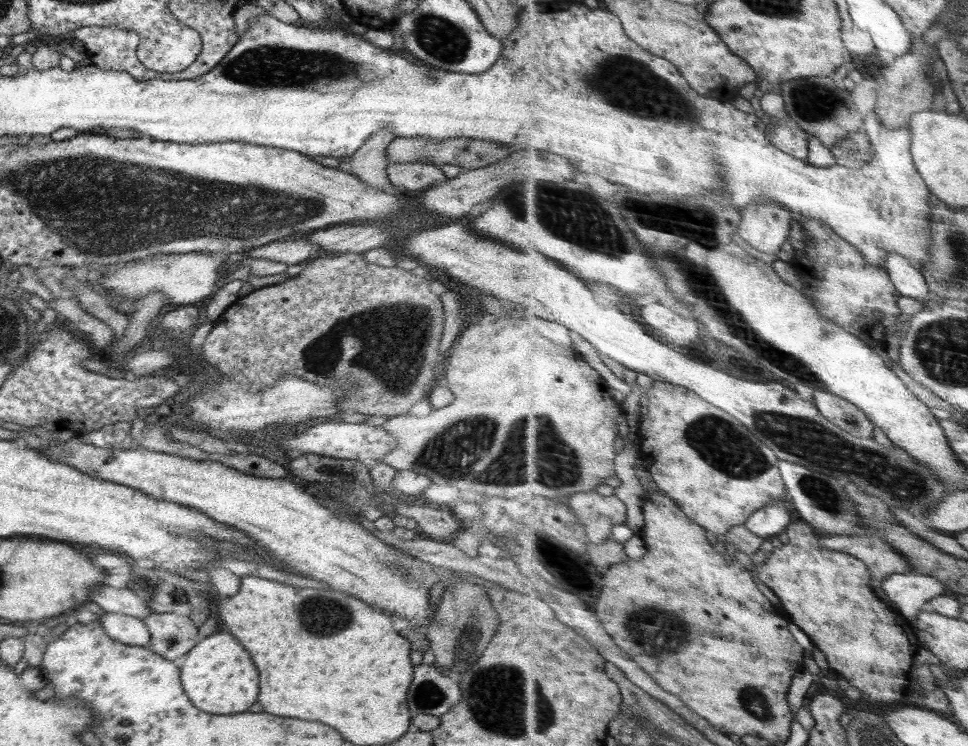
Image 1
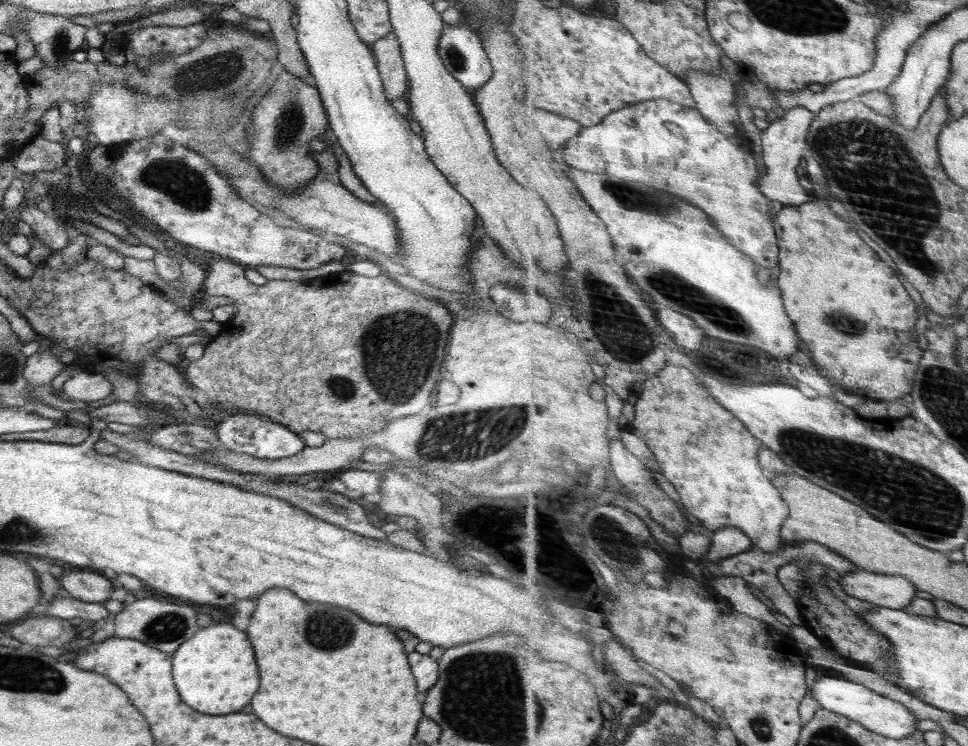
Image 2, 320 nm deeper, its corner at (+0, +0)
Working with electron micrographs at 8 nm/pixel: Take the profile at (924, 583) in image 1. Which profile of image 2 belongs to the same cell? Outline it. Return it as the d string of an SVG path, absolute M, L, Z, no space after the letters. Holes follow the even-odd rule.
M864 570L841 574L840 584L850 596L891 609L903 609L912 604L919 590L917 584L905 576Z

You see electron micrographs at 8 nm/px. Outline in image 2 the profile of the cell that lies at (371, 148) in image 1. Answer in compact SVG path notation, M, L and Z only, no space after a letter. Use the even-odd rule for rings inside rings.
M394 31L375 40L370 47L377 62L386 98L390 102L397 98L406 98L409 82L402 51Z

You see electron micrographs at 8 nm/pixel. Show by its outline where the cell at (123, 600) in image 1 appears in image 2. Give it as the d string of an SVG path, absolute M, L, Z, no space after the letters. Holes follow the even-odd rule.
M74 570L74 572L56 572L57 582L70 596L89 603L100 603L110 598L114 590L112 582L101 574L88 570Z

